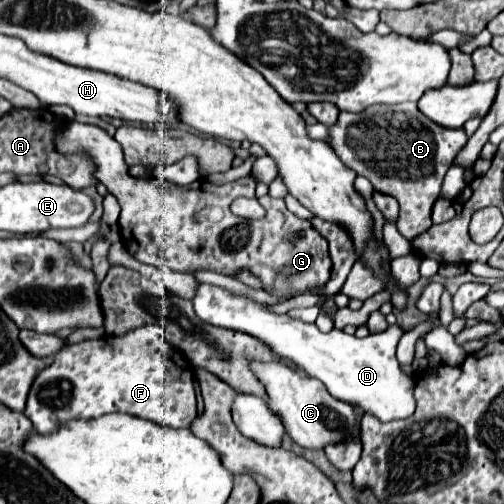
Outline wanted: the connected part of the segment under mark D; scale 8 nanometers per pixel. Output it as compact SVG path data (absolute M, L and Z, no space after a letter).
M199 284L193 306L195 314L203 322L219 328L247 332L259 338L279 358L293 360L299 370L321 380L335 398L361 408L363 414L373 414L375 418L379 418L379 422L405 420L415 412L415 376L403 372L395 358L395 348L405 334L405 330L397 324L365 338L349 336L343 330L323 334L315 324L293 320L287 314L277 316L251 298L229 294L227 290L211 284Z

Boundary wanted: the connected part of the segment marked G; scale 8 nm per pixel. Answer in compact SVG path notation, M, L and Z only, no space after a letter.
M67 122L55 136L55 148L59 154L85 154L95 170L93 176L101 180L111 194L117 196L121 204L121 238L127 252L143 262L143 264L165 264L171 270L181 270L195 274L197 270L213 270L225 276L235 276L241 270L249 270L253 276L259 278L261 288L277 298L293 298L305 292L311 292L317 286L325 286L331 274L331 260L327 252L327 240L311 226L309 220L301 220L285 208L283 200L263 196L263 208L267 216L263 220L243 220L231 214L229 204L239 196L253 196L255 198L255 182L251 176L239 178L235 182L213 186L207 180L197 180L189 186L177 186L167 180L157 178L133 178L127 174L127 164L123 162L123 150L115 138L111 138L105 130L91 124L81 122Z

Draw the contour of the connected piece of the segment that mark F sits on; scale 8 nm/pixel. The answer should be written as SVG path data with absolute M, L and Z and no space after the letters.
M149 324L127 332L125 336L103 336L97 340L85 340L75 346L65 346L55 354L53 366L45 368L33 382L25 416L33 422L35 432L55 434L63 424L71 420L99 418L111 412L125 412L139 418L147 418L171 428L189 428L197 418L197 402L193 390L191 364L183 352L165 348L163 326Z

